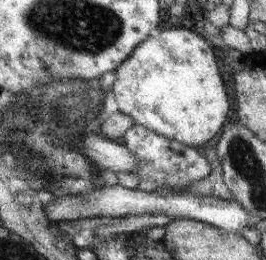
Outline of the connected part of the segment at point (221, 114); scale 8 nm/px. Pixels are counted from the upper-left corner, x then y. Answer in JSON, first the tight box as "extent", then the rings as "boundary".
{"extent":[112,28,231,148],"boundary":[[[169,28],[157,38],[141,42],[118,67],[112,89],[119,112],[163,137],[194,148],[215,139],[231,109],[213,47],[194,28]]]}

